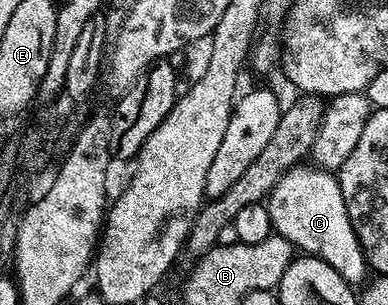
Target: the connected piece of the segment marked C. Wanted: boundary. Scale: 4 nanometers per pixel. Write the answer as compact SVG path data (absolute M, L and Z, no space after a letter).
M304 167L291 168L269 192L268 207L273 231L293 244L295 249L319 256L332 266L332 270L336 270L336 274L340 274L340 278L358 286L368 273L368 263L346 213L337 175L330 170Z

